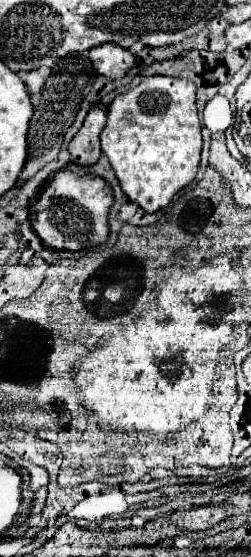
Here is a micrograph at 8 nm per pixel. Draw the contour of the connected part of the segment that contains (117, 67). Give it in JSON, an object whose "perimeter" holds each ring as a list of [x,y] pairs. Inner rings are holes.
{"perimeter":[[[99,45],[89,51],[89,59],[95,71],[107,81],[125,77],[127,71],[135,65],[135,57],[119,45]]]}

